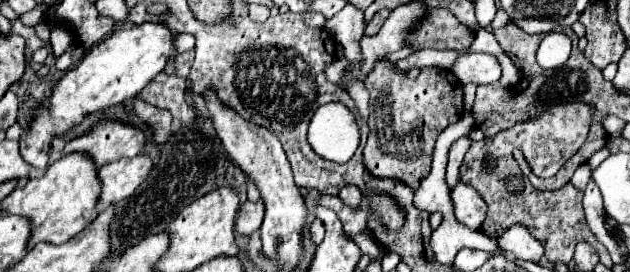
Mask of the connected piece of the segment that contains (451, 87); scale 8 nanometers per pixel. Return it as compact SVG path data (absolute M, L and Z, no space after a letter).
M381 61L375 65L371 75L365 81L369 89L369 139L363 151L363 163L373 164L376 177L389 177L405 181L409 187L417 189L431 171L431 155L437 141L437 135L447 127L459 121L463 109L463 89L457 77L439 67L423 67L417 79L409 77L409 71L395 69L395 63Z

